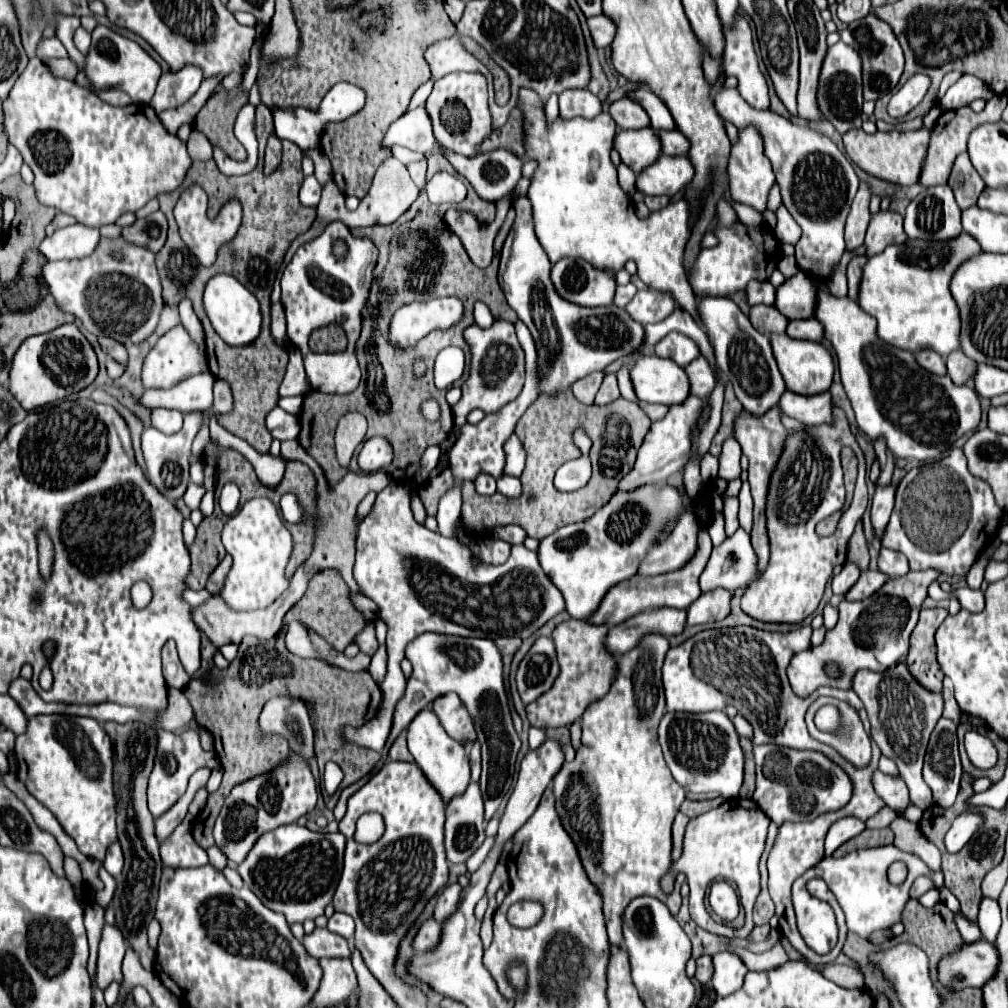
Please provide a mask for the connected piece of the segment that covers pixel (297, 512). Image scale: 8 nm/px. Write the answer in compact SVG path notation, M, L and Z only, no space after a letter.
M283 494L281 496L281 512L283 512L283 520L289 524L301 524L305 520L305 510L299 502L299 498L295 494Z

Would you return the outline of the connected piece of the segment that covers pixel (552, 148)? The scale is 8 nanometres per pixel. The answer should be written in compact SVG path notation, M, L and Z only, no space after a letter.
M521 90L519 92L519 108L525 112L525 148L527 156L539 162L539 168L533 174L533 182L529 186L529 200L533 204L533 218L535 218L535 232L549 254L549 260L555 264L561 258L583 258L589 264L597 268L613 268L615 272L623 266L627 260L635 260L637 263L637 275L647 286L663 292L671 292L681 308L685 308L695 320L697 308L695 308L695 294L687 282L685 268L683 268L683 254L685 244L691 236L691 204L687 200L679 200L669 204L667 208L653 212L647 218L639 218L635 214L635 206L631 198L621 190L617 182L617 168L609 158L613 138L617 124L613 122L611 114L603 110L593 120L585 118L573 118L573 120L561 120L557 118L551 126L545 122L545 112L541 110L541 100L533 90Z

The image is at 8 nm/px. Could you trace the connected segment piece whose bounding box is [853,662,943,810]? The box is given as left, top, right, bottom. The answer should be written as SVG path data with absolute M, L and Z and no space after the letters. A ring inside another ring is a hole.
M903 662L881 674L871 670L859 670L853 680L853 690L857 692L869 714L873 742L881 748L881 752L887 758L891 758L897 764L899 774L909 788L911 802L925 810L933 804L933 798L929 786L921 778L921 766L929 736L943 712L943 694L925 690L909 674L909 668Z

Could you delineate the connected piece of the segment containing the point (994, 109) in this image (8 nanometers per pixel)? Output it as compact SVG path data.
M993 96L991 100L987 100L987 106L983 112L975 114L971 108L959 108L959 110L949 110L949 112L943 112L941 118L937 120L937 124L933 126L933 134L931 134L931 142L929 142L929 154L925 158L925 164L923 164L923 172L921 172L921 180L919 184L923 186L937 186L937 184L947 184L947 178L949 178L949 170L953 168L953 162L957 158L957 154L961 152L967 152L967 140L969 140L969 134L971 130L975 130L977 126L985 124L985 122L999 122L1001 120L1001 114L1007 106L1007 98L1005 96Z

